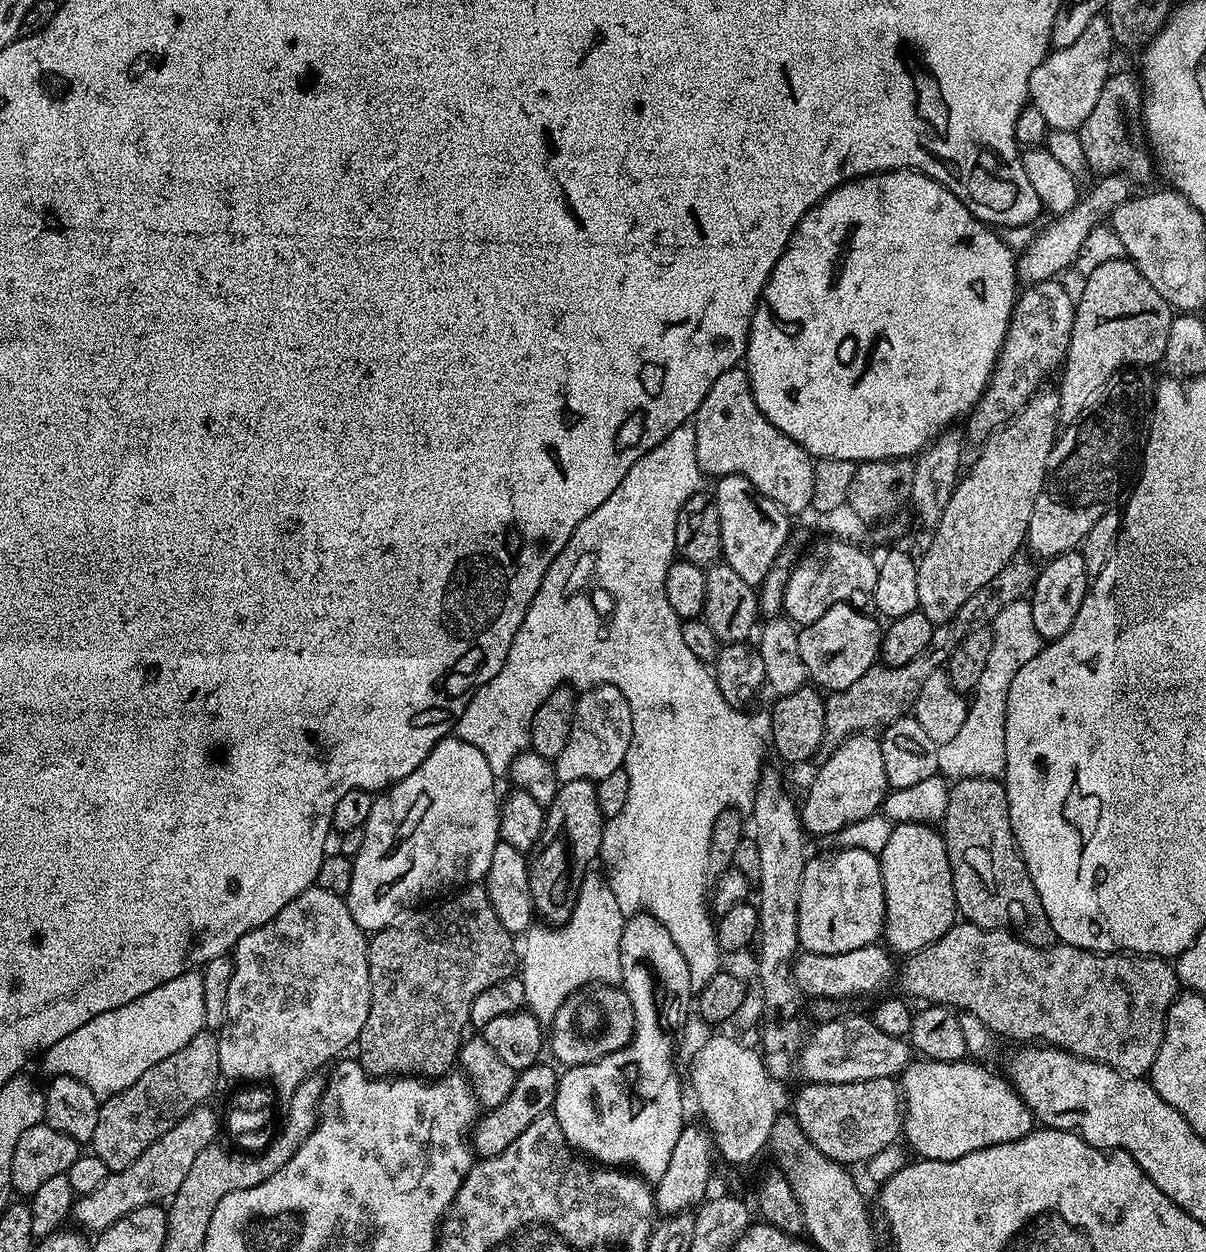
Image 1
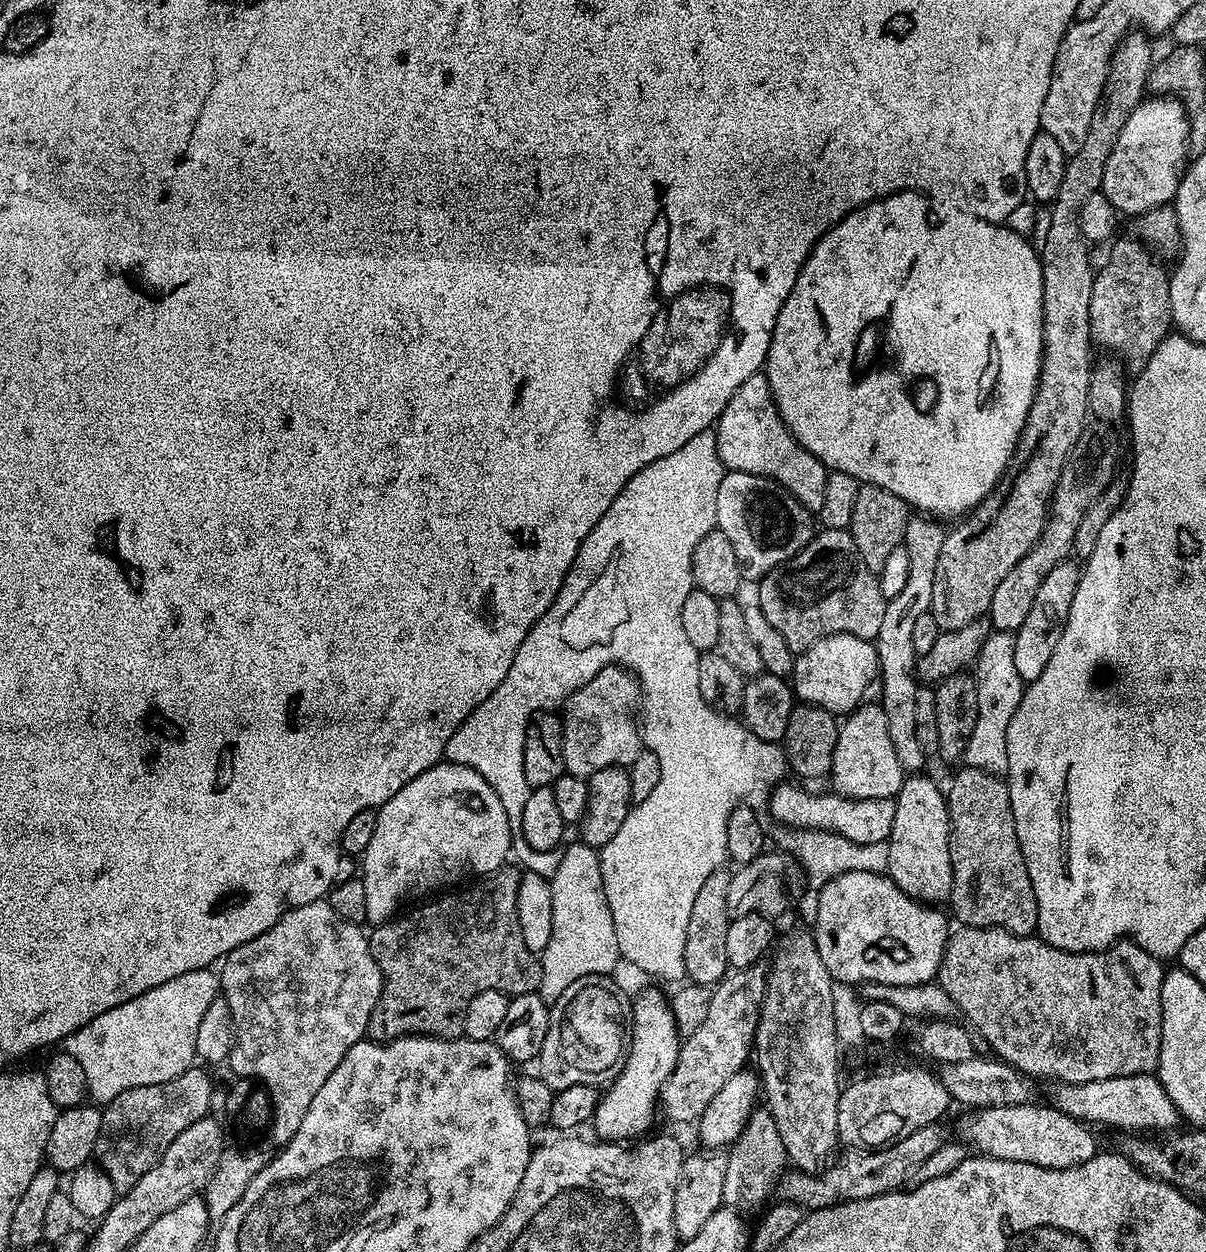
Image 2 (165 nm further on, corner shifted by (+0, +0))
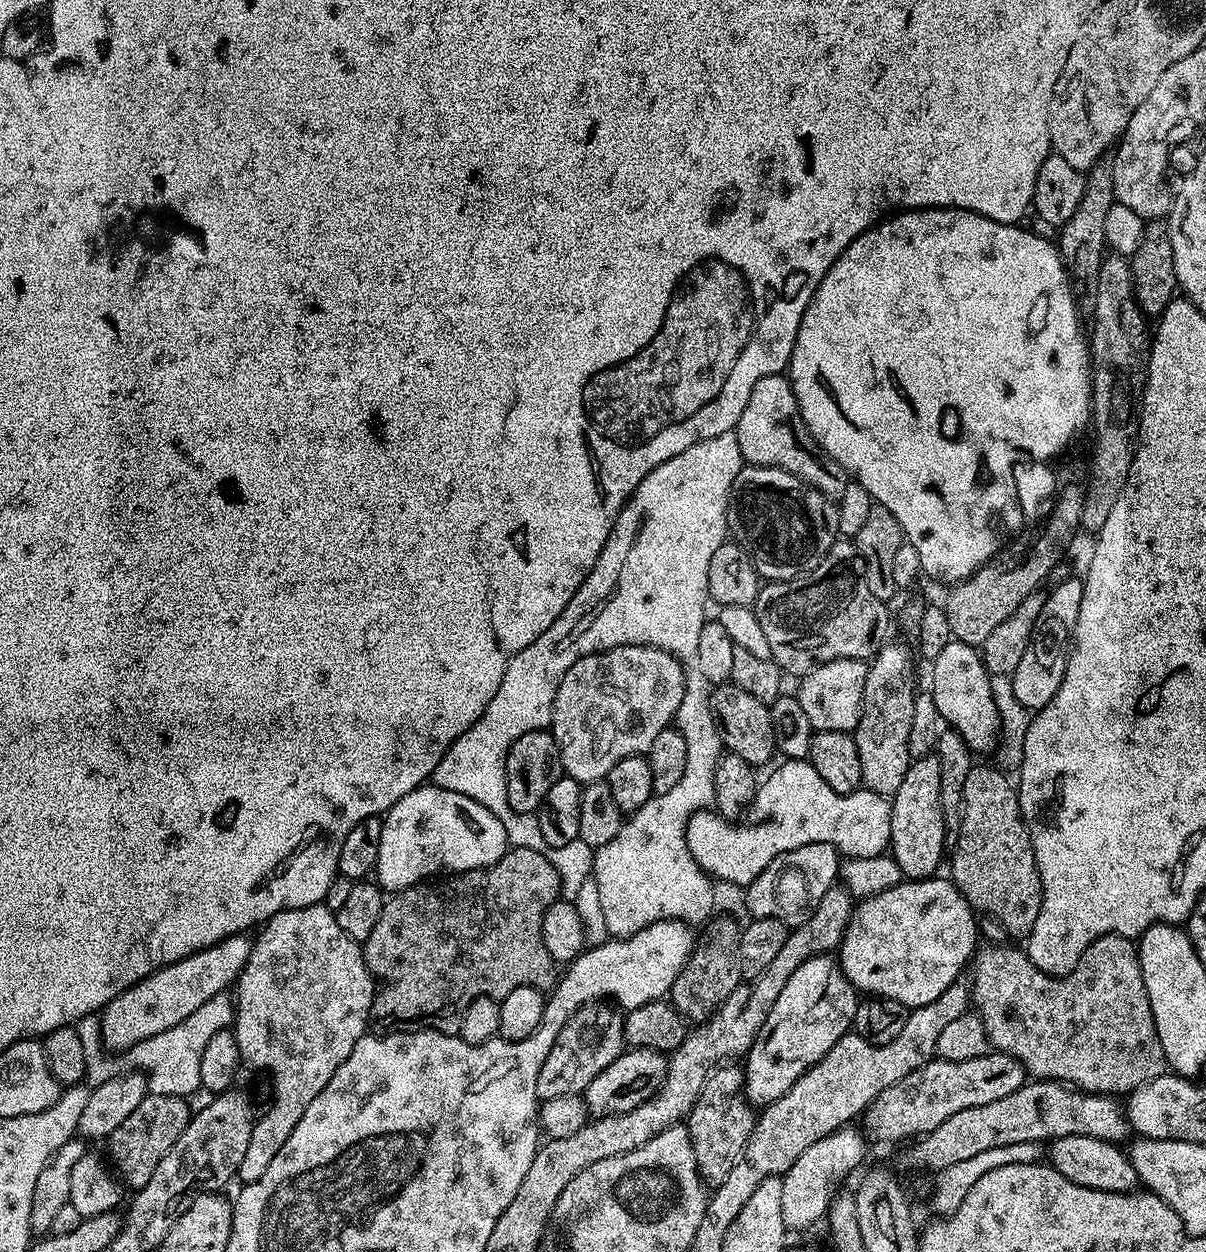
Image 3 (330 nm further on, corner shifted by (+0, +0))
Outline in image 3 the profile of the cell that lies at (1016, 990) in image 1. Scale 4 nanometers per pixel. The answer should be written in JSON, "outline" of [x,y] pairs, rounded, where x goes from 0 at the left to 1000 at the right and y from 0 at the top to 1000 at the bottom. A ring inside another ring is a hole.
{"outline":[[[920,746],[912,748],[903,757],[896,763],[896,767],[891,772],[891,775],[884,780],[868,780],[861,772],[854,768],[852,760],[842,757],[835,757],[833,752],[826,752],[821,757],[813,756],[807,763],[804,768],[804,788],[806,791],[805,804],[808,811],[816,817],[816,822],[819,827],[820,835],[825,839],[833,840],[837,845],[841,845],[849,852],[853,860],[860,863],[875,863],[877,866],[886,867],[895,871],[903,874],[934,874],[939,872],[944,867],[954,864],[957,861],[966,859],[968,853],[968,846],[965,844],[964,832],[960,829],[960,823],[957,816],[957,810],[954,807],[954,797],[950,794],[950,784],[947,781],[947,772],[943,755],[936,748]]]}

